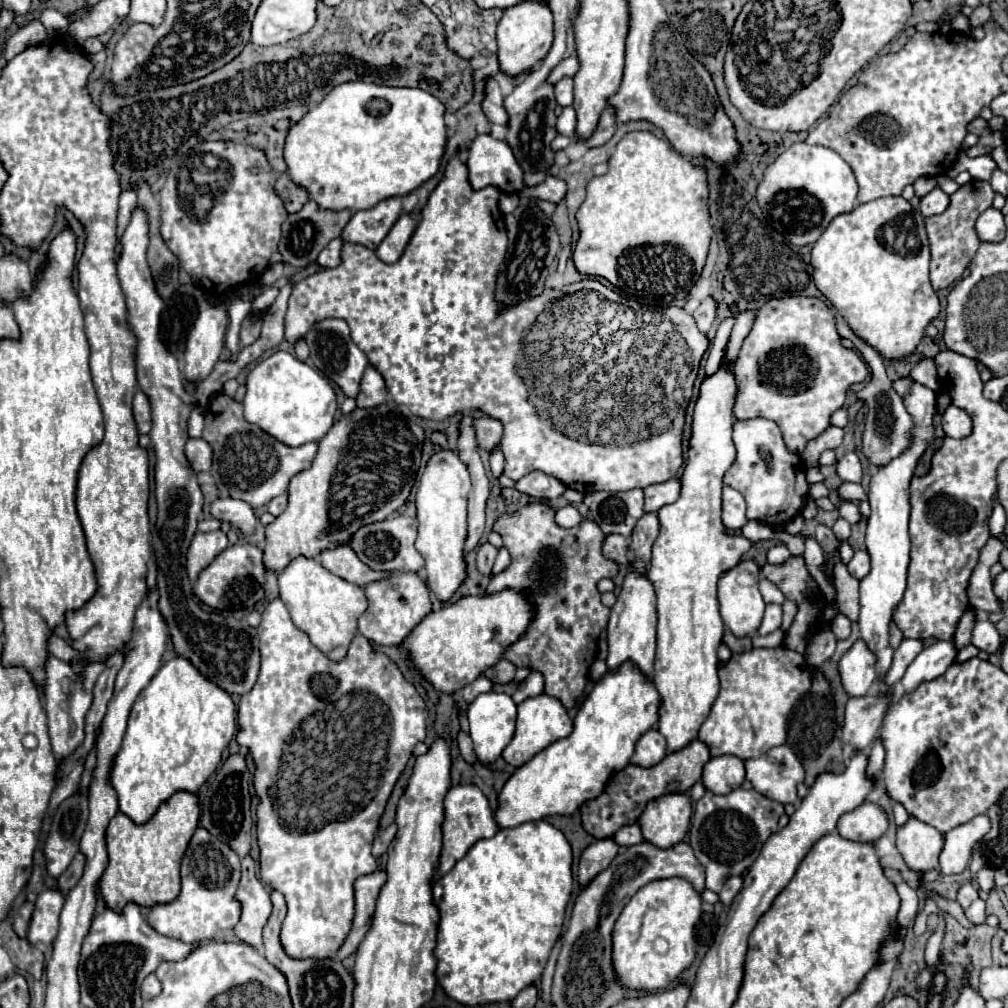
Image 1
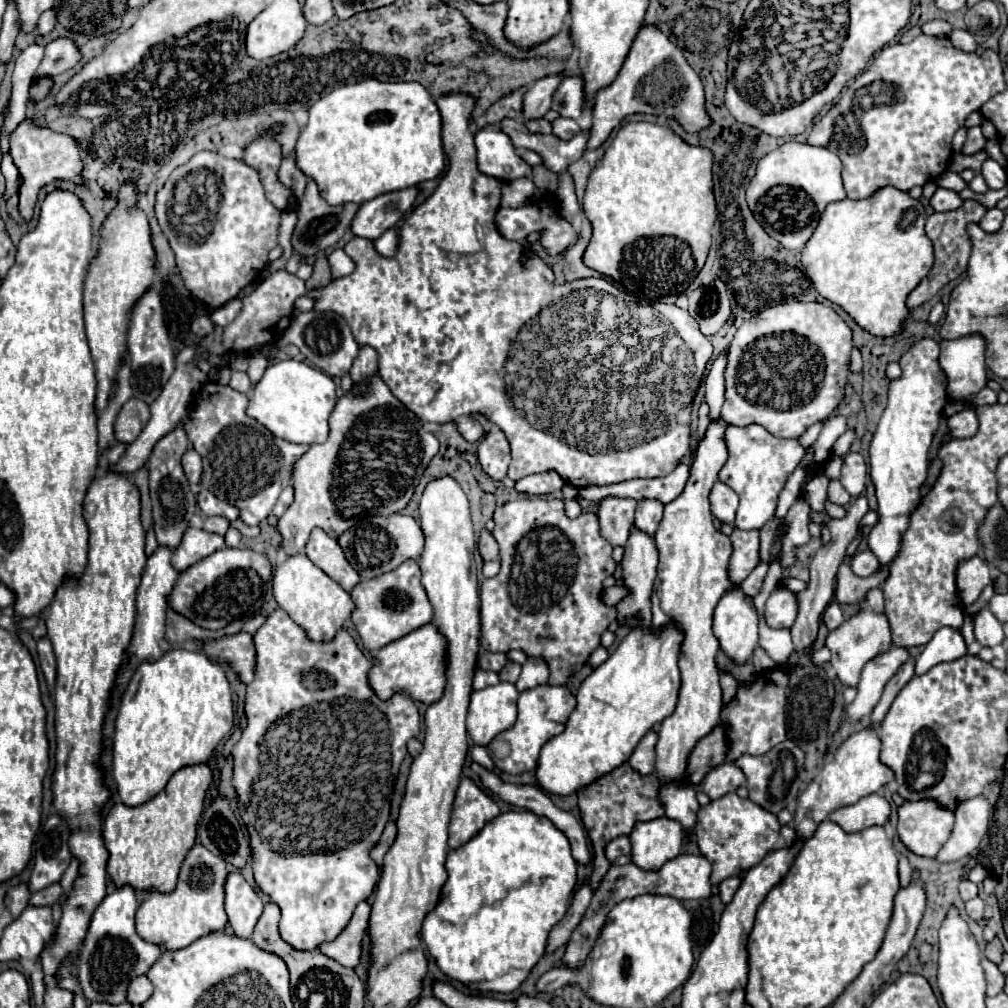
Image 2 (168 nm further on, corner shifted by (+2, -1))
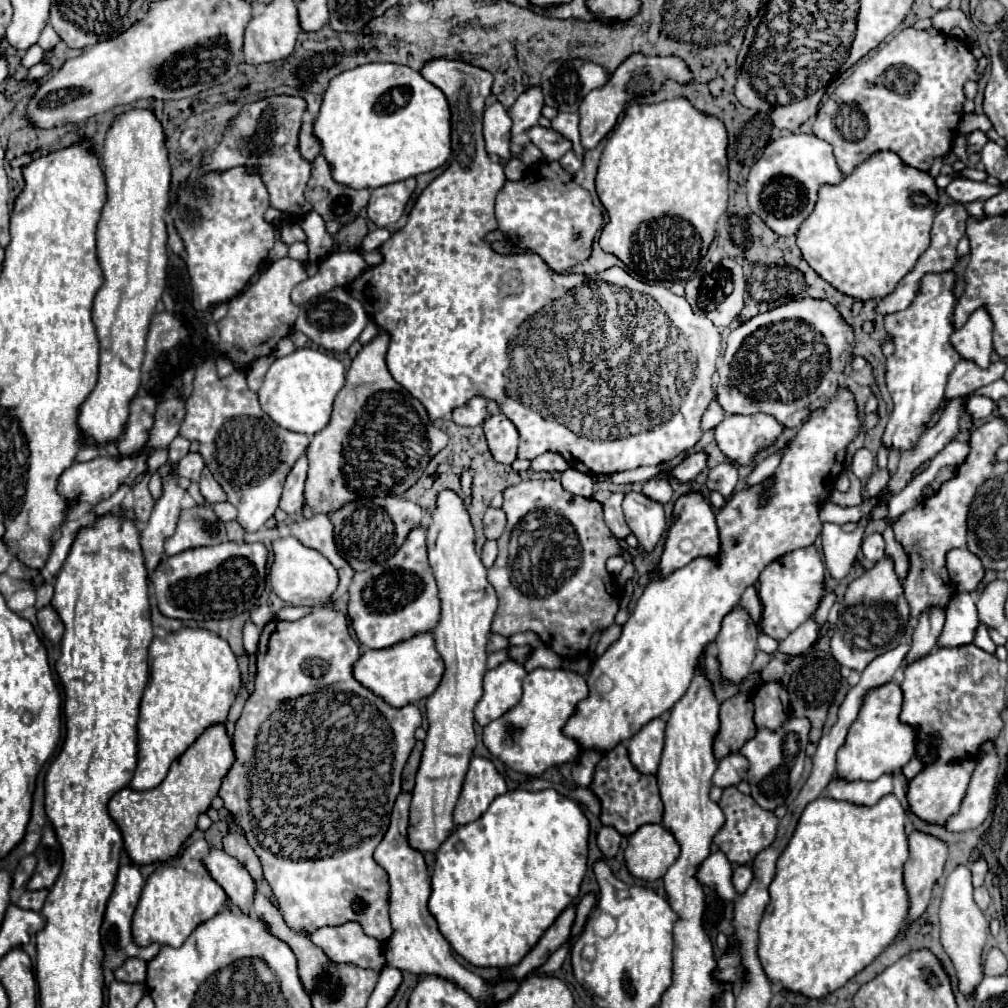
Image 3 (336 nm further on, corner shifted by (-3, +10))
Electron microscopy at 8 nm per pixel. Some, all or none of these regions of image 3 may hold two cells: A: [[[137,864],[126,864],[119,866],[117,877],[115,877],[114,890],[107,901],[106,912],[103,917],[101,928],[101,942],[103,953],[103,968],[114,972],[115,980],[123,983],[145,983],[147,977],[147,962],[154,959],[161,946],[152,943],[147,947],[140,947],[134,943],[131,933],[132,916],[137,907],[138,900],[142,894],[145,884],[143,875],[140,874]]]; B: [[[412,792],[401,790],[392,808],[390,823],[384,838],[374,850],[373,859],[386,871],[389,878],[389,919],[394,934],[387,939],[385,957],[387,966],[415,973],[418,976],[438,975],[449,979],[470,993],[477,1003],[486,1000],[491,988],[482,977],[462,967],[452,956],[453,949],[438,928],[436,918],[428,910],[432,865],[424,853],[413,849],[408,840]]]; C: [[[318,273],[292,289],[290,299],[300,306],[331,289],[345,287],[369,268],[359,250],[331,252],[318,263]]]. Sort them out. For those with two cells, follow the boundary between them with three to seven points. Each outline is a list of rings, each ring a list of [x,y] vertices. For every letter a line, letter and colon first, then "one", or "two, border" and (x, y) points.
A: two, border (147, 961), (137, 956), (131, 956), (113, 971)
B: one
C: one

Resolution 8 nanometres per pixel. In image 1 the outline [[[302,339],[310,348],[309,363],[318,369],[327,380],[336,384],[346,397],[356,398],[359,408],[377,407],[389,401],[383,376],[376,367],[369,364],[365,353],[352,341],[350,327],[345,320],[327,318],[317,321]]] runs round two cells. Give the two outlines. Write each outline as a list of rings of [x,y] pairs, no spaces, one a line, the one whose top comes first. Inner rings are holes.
[[[339,318],[322,319],[315,322],[302,339],[310,348],[309,363],[336,384],[346,397],[357,398],[363,373],[370,364],[365,353],[352,341],[347,322]]]
[[[370,364],[363,373],[356,404],[359,408],[370,408],[386,401],[389,401],[389,394],[385,380],[378,369]]]

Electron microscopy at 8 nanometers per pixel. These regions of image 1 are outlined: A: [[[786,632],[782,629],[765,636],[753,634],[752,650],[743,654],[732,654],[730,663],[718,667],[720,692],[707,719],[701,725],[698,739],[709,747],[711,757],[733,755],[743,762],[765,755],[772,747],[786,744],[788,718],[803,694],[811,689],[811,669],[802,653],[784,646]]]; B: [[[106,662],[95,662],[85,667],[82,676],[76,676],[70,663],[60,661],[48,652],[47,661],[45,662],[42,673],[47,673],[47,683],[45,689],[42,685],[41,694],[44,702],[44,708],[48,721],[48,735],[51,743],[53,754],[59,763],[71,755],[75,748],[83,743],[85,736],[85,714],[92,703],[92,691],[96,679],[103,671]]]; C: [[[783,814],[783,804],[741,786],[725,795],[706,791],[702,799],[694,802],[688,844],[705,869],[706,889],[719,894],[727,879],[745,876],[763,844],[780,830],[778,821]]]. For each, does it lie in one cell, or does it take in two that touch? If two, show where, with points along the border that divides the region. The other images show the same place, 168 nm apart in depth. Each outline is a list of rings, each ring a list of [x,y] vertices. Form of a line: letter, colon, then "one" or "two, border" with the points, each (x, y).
A: two, border (783, 646), (767, 648), (752, 648)
B: one
C: one

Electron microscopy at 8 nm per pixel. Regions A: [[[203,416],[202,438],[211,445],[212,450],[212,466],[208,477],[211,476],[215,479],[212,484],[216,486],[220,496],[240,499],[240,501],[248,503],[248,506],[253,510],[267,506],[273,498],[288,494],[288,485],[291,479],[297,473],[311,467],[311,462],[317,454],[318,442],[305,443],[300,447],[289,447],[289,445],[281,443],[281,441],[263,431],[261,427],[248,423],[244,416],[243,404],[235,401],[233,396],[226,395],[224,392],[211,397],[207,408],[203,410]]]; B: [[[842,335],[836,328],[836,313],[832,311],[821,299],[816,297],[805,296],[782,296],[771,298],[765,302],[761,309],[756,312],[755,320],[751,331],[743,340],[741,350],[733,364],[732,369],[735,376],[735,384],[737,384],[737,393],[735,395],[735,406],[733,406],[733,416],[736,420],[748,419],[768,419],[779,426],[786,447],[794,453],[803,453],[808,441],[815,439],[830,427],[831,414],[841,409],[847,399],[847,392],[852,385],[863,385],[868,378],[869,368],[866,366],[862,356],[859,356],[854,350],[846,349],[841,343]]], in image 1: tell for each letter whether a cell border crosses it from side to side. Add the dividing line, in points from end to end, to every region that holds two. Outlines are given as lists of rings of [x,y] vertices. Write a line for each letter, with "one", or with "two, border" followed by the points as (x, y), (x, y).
A: one
B: one

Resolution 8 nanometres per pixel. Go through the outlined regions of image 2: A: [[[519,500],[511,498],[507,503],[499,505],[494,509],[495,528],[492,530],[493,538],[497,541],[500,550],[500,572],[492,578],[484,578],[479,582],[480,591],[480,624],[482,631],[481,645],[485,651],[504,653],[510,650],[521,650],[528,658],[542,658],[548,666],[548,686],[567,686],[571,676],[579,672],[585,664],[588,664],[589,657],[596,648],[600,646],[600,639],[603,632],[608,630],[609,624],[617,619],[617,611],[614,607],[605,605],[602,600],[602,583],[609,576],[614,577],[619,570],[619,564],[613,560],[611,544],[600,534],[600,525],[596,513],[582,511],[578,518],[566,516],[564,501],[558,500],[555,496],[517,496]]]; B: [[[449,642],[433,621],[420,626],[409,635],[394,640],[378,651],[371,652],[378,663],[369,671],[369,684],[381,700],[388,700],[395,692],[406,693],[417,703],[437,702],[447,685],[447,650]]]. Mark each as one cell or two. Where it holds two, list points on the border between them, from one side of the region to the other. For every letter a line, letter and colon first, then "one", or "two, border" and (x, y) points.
A: one
B: one

